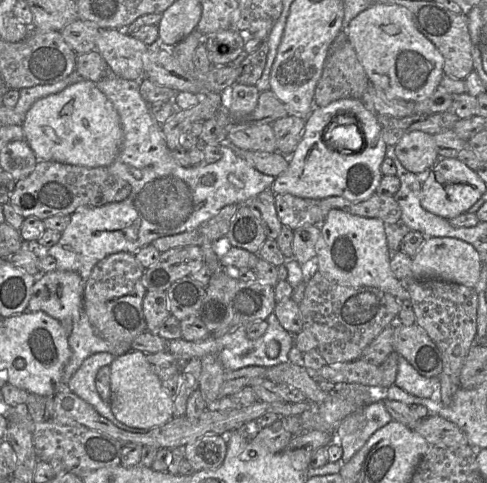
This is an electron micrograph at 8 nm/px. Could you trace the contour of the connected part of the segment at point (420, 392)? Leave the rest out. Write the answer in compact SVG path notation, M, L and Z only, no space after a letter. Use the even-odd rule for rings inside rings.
M398 356L397 376L393 385L416 397L440 400L438 378L421 376L402 356Z

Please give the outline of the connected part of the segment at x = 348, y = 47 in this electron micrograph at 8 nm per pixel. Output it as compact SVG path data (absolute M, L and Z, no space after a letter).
M346 40L325 62L315 88L314 105L323 107L343 98L361 99L370 84L354 47Z

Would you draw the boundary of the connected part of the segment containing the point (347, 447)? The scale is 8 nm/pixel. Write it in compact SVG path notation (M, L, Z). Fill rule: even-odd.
M383 402L372 403L348 415L338 426L333 434L333 444L339 444L343 450L341 466L349 462L367 443L370 437L383 426L392 421L391 415L386 410Z

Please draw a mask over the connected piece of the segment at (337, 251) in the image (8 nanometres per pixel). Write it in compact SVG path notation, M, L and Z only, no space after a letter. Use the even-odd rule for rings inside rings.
M332 209L319 225L321 233L316 243L317 270L326 278L342 285L376 287L393 295L401 303L409 300L405 283L398 280L390 268L392 256L387 245L385 226L378 218Z

